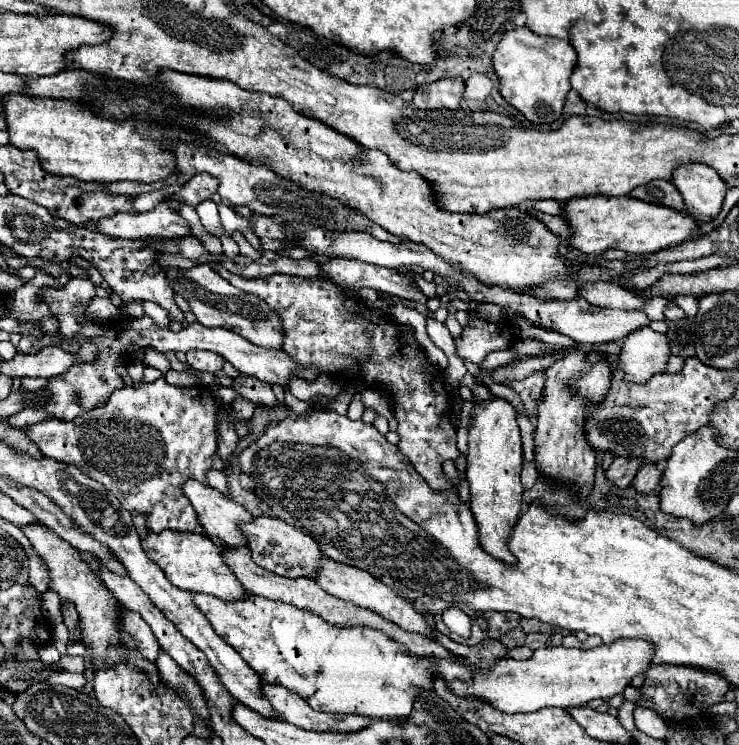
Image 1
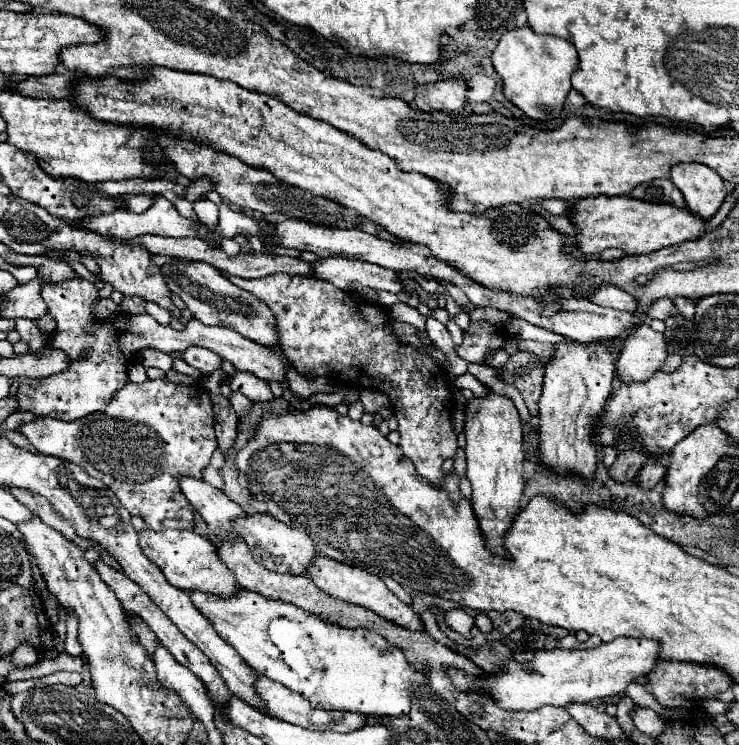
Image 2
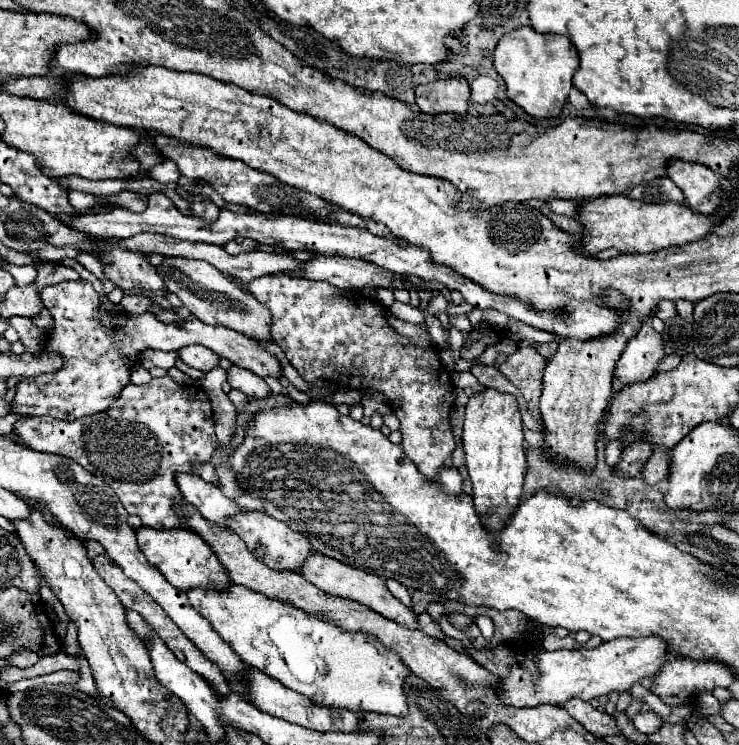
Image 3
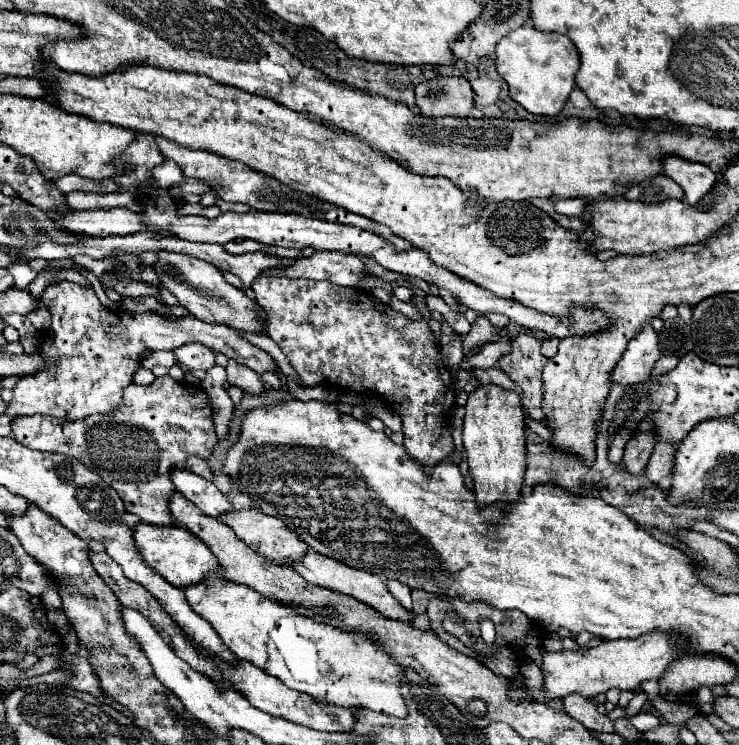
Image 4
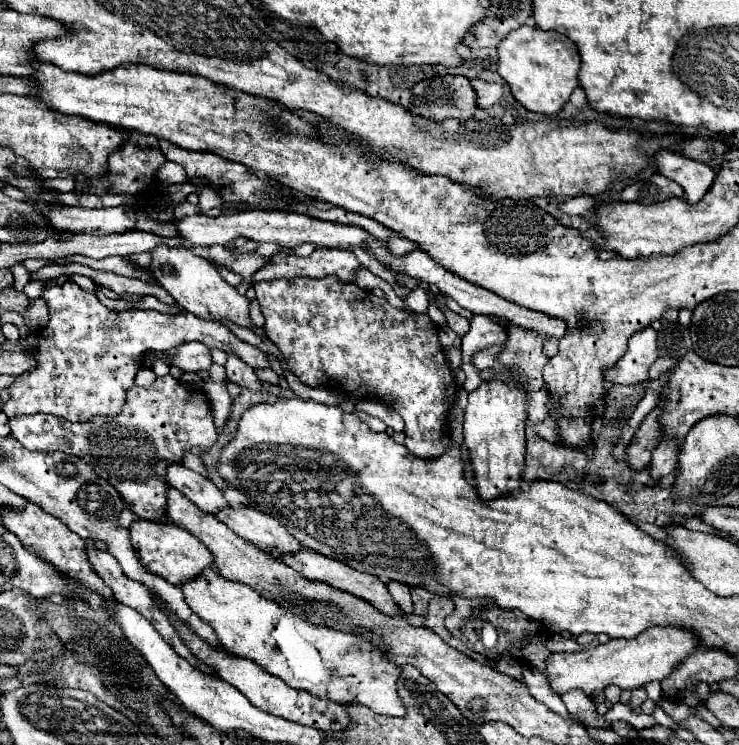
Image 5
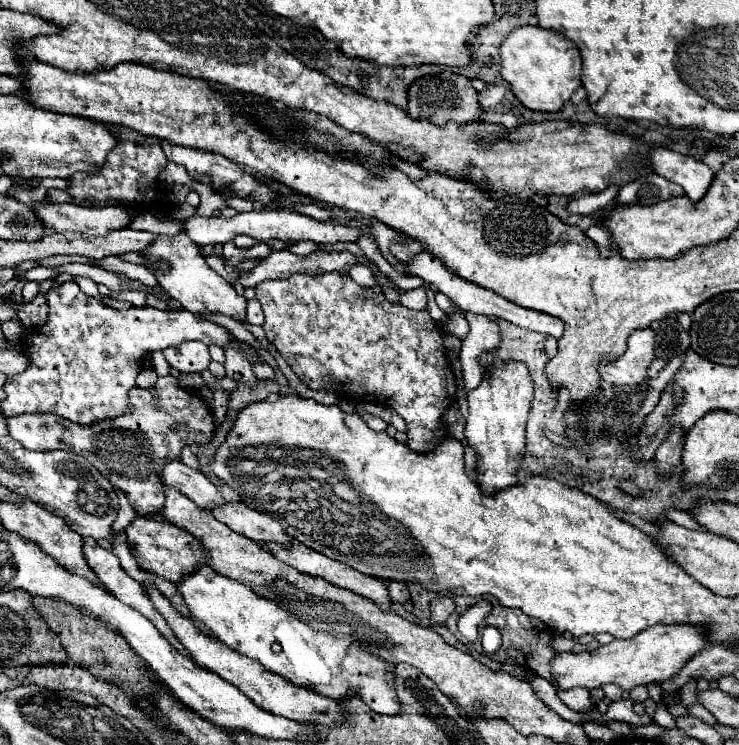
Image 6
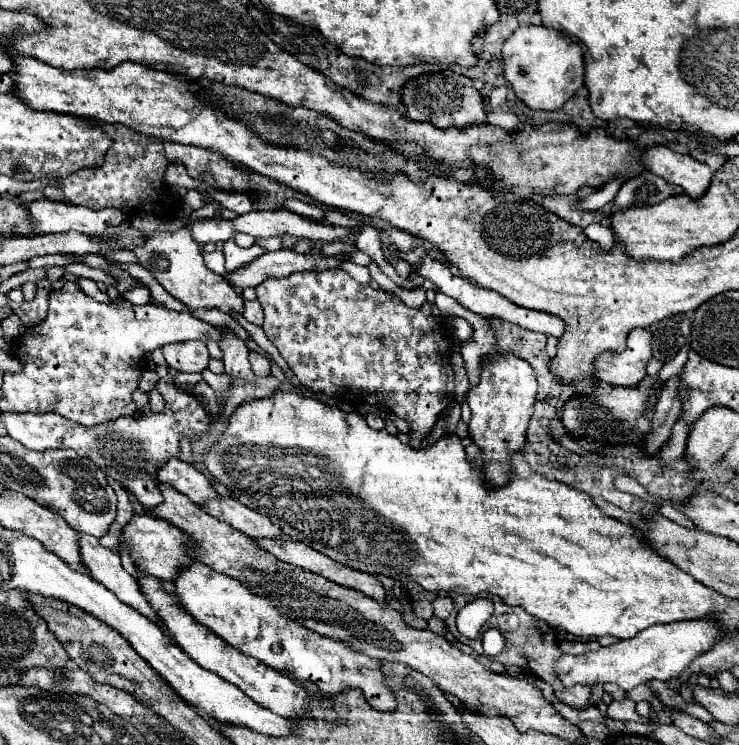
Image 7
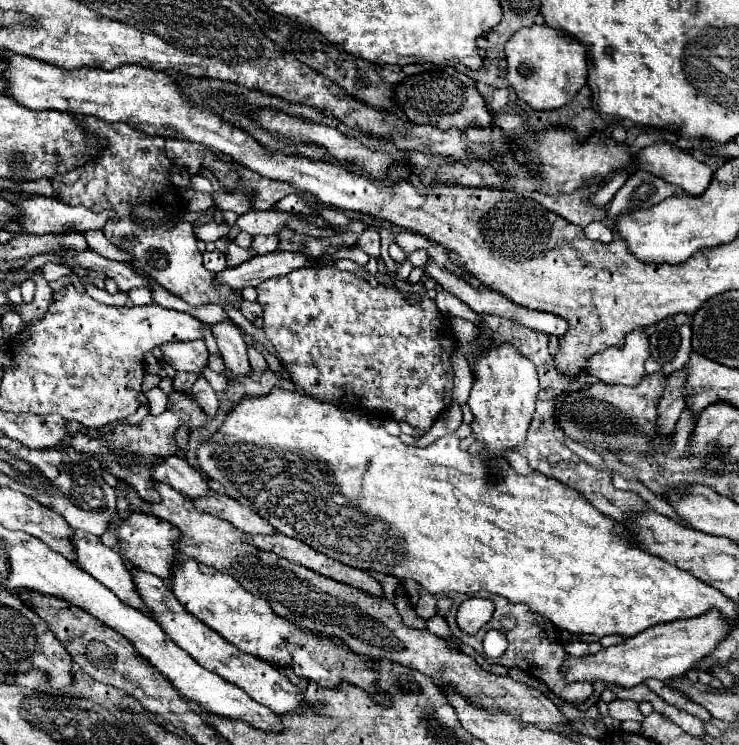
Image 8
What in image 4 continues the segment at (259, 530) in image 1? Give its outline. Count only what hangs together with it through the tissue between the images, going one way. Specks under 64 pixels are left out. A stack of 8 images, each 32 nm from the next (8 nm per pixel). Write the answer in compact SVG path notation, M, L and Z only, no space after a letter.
M258 510L230 512L230 514L220 516L220 520L226 526L230 526L236 532L236 536L240 536L240 540L250 544L250 548L254 552L258 552L260 556L270 560L270 564L290 566L292 562L298 562L308 552L308 544L304 544L304 540L300 540L300 536L296 536L296 532L292 532L282 520L278 520L274 516L266 516L266 514L258 512Z

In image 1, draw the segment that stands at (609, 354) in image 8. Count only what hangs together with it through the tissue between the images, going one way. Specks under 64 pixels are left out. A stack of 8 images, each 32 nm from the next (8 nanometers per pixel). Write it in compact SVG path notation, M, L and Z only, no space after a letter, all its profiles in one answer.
M650 326L638 328L636 332L632 332L622 346L622 354L620 354L620 368L624 370L624 380L626 382L648 382L652 376L662 374L666 364L670 358L670 342L664 334L654 332Z

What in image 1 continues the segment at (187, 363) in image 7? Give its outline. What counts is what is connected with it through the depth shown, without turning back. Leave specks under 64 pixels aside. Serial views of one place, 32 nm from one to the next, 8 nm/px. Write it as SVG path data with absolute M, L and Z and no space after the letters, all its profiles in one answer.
M190 350L186 352L186 358L194 370L210 372L210 374L220 372L226 362L222 356L216 356L216 352L206 352L206 350Z

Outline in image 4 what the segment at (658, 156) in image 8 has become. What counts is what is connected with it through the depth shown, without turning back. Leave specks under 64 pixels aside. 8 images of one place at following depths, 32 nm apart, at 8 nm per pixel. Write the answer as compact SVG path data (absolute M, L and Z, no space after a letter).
M666 156L662 160L664 174L670 176L682 190L684 202L690 206L698 206L706 194L714 190L718 184L718 176L700 162L688 162L678 156Z

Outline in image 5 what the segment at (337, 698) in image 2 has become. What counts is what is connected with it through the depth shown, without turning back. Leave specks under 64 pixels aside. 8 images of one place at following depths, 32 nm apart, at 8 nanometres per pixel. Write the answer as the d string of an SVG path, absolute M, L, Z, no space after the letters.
M206 570L196 580L186 582L182 592L188 606L214 628L228 652L250 658L272 676L282 678L290 688L306 690L342 706L364 704L386 716L406 714L396 688L400 668L362 636L316 626L292 610L258 596L252 588L218 576L214 570Z

